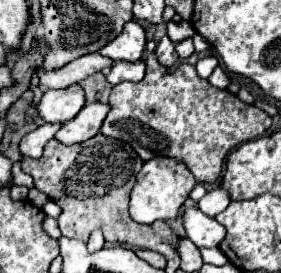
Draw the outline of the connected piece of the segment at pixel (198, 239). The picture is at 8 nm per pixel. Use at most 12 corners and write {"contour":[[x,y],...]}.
{"contour":[[183,212],[187,238],[197,248],[219,248],[225,228],[199,212]]}

